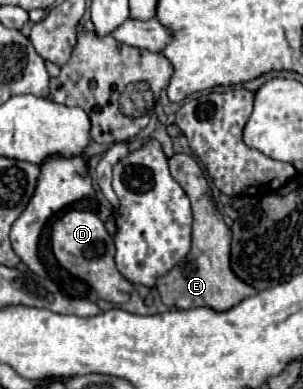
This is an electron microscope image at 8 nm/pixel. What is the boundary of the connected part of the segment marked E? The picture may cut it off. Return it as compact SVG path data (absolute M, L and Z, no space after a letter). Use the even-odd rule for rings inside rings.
M174 155L168 163L170 163L172 177L180 183L180 187L190 197L192 213L194 213L194 231L192 231L192 249L186 255L186 259L182 259L182 263L174 265L166 275L158 279L156 289L160 293L160 299L164 305L176 309L210 307L218 313L228 311L230 307L238 305L242 299L250 295L256 295L258 291L254 291L254 287L250 287L248 283L242 283L242 279L238 279L234 271L230 271L232 231L224 223L222 215L218 213L206 177L198 167L198 163L190 155Z

